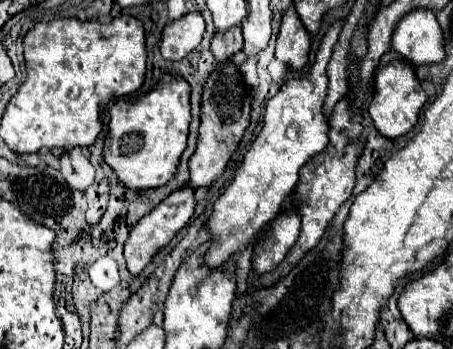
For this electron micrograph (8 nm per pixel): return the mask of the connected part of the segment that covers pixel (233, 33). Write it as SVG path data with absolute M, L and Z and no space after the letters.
M240 25L228 29L228 31L216 31L216 35L212 37L212 53L216 57L216 61L224 61L228 57L232 57L234 53L238 53L242 49L244 41L242 41L242 31Z

